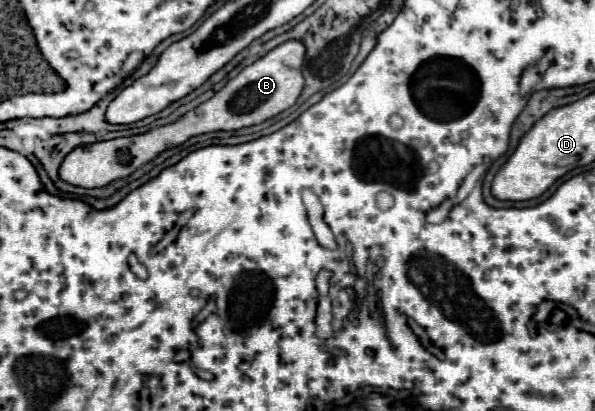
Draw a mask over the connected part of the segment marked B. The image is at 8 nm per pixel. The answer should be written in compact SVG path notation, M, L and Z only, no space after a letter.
M291 39L271 49L265 57L257 59L245 67L237 77L229 79L221 91L217 91L209 101L201 103L193 111L185 113L181 119L169 125L149 129L141 135L117 137L109 141L99 141L93 145L81 145L73 149L61 163L59 177L71 185L79 187L105 187L111 181L131 175L135 169L157 157L161 151L185 143L189 137L211 133L211 131L233 131L249 125L257 125L277 113L289 109L303 91L303 61L305 45L299 39Z

